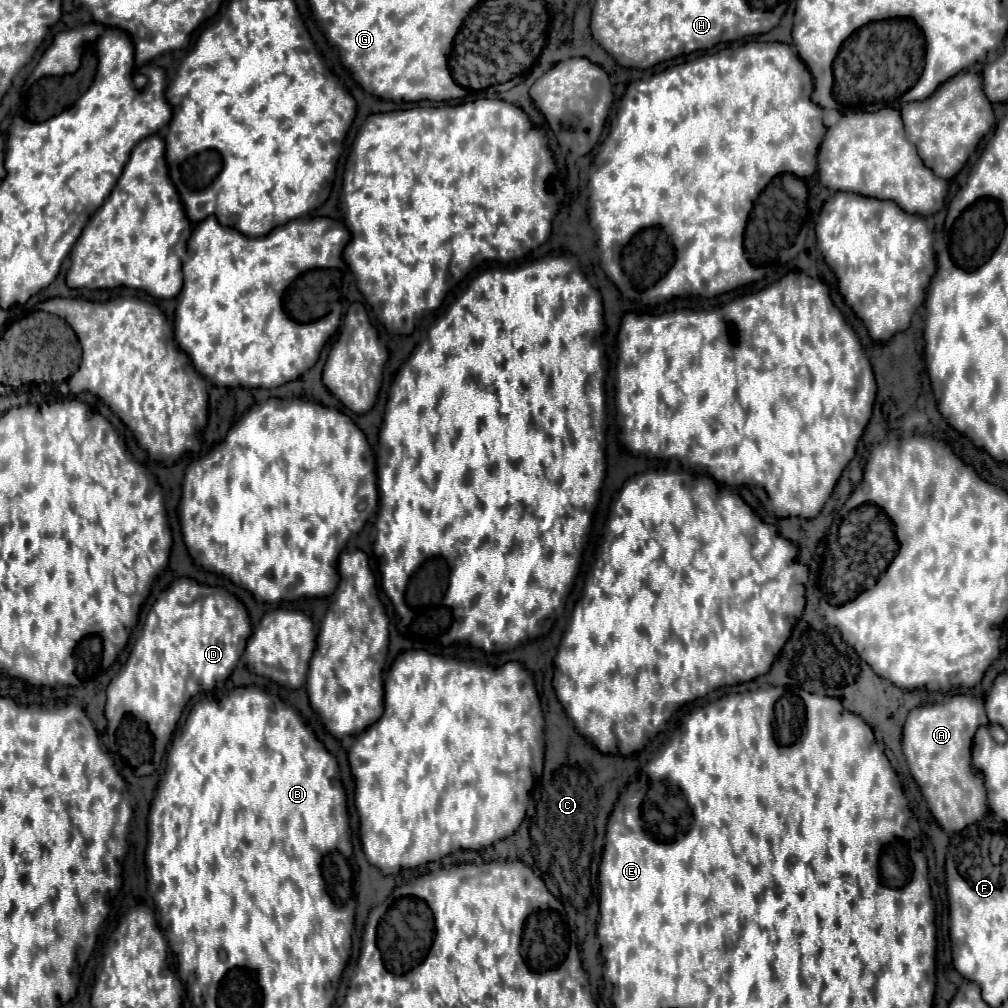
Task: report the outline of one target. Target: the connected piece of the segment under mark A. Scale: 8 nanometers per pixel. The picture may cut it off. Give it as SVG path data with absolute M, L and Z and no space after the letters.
M954 696L946 704L930 704L914 708L904 724L902 752L912 778L916 780L922 796L928 804L932 818L946 830L962 832L968 824L982 820L988 806L984 794L984 782L980 774L972 774L970 768L970 746L980 724L984 724L986 712L978 698Z

